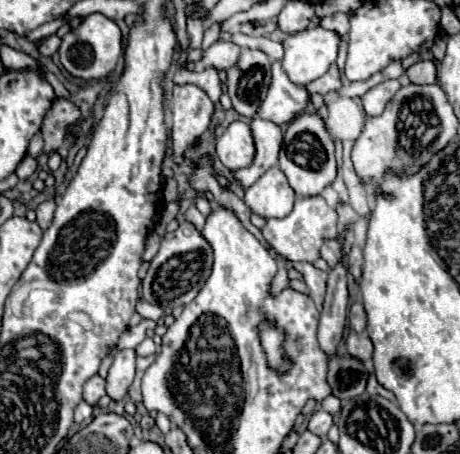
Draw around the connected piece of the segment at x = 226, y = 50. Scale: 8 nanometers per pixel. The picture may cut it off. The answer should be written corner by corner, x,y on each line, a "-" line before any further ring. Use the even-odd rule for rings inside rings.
214,42
206,50
206,54
202,56
200,62
206,62
206,66
210,64
216,70
224,70
226,72
226,70
230,70
238,62
240,52
242,50
236,44
232,44
232,42

